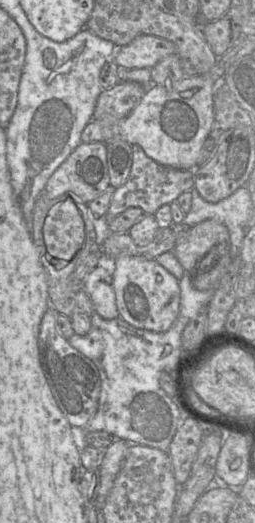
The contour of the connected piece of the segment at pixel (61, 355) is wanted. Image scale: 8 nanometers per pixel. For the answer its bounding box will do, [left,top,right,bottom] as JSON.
[38,308,101,428]

